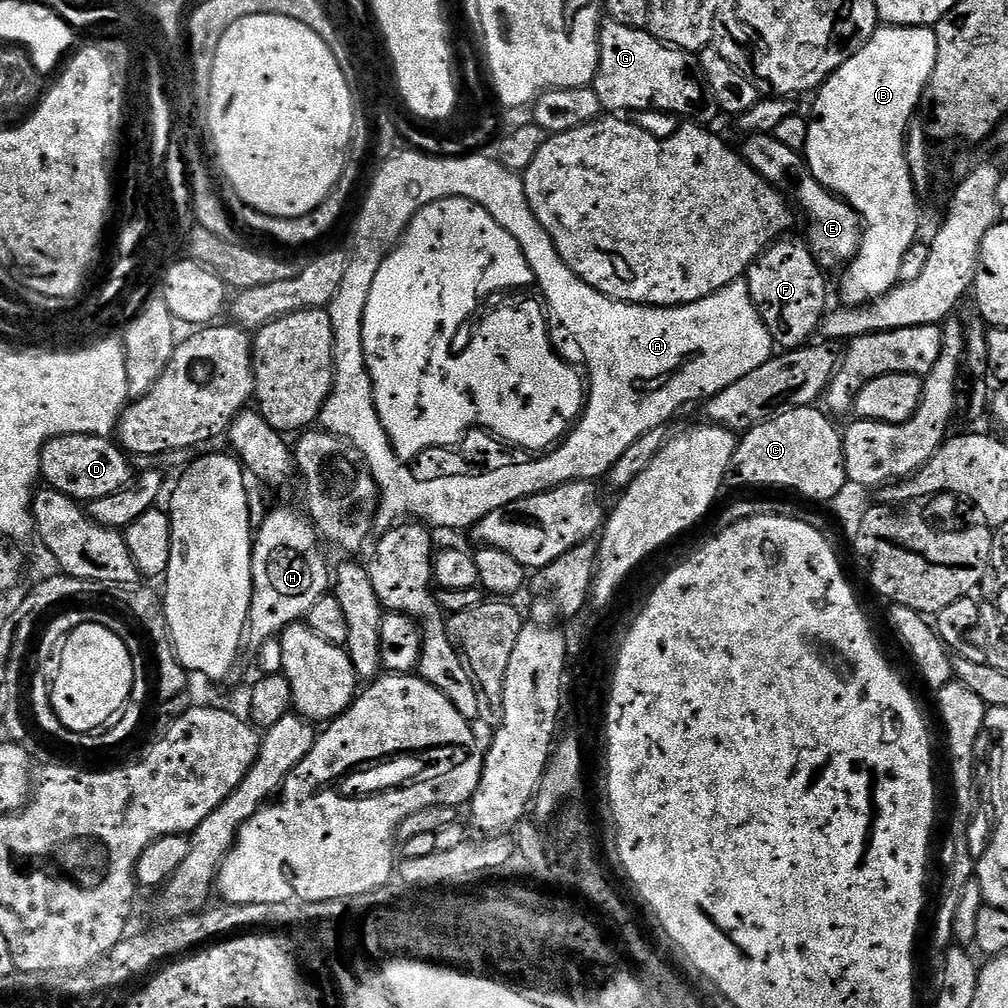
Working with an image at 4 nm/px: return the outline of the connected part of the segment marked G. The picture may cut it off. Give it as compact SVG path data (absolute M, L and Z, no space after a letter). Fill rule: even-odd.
M609 19L600 26L600 61L590 87L598 94L601 109L608 114L673 112L700 122L718 116L708 79L693 53L664 44L643 28L622 26Z

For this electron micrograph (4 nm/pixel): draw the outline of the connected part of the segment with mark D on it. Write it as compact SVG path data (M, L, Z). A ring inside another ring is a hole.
M66 434L44 443L44 449L40 451L40 476L51 491L66 494L77 502L91 502L129 487L134 480L131 462L129 453L115 439L90 434Z

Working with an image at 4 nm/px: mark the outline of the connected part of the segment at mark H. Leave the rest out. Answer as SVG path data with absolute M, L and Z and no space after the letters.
M308 430L294 444L294 468L305 480L304 504L312 515L312 524L304 512L296 508L276 508L264 521L259 521L258 531L252 545L252 601L248 611L246 640L253 649L260 648L262 642L279 637L291 624L303 621L308 612L318 602L318 598L329 595L330 568L324 561L324 552L320 549L320 536L316 528L328 540L348 543L348 548L356 552L364 544L364 539L374 532L376 510L381 501L380 488L366 467L366 461L360 455L360 449L349 444L342 436L335 436L327 430Z

